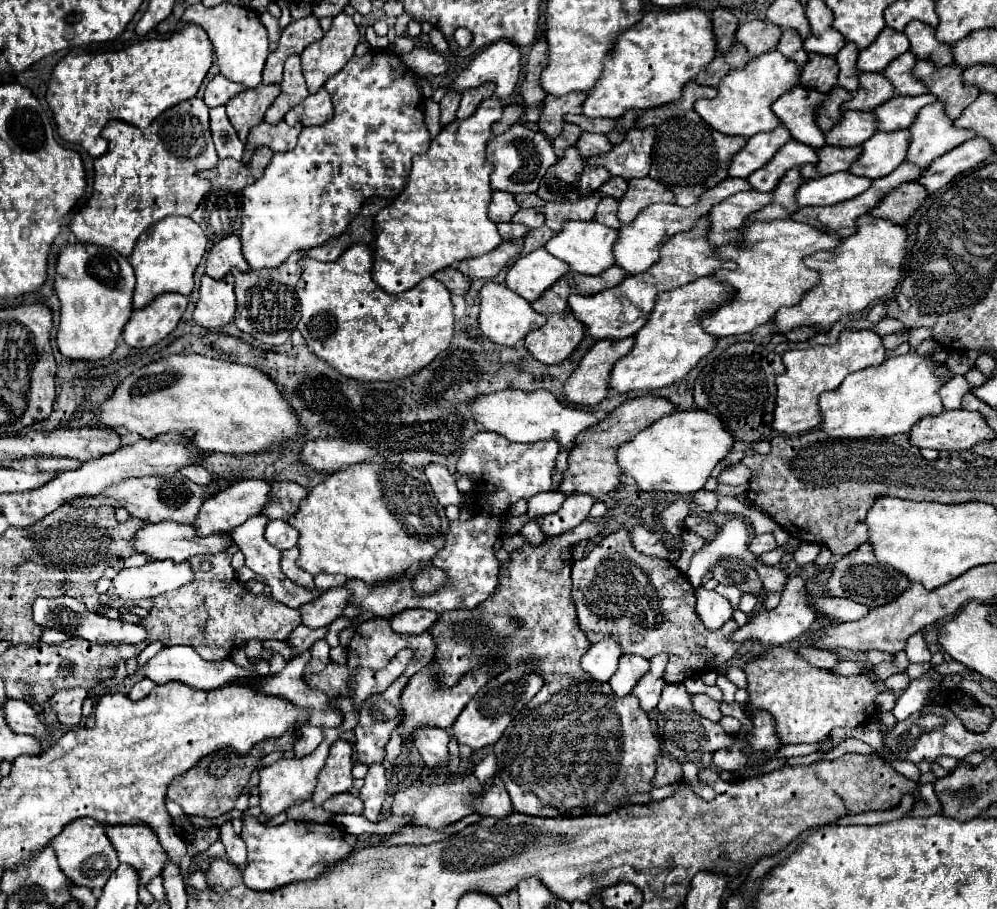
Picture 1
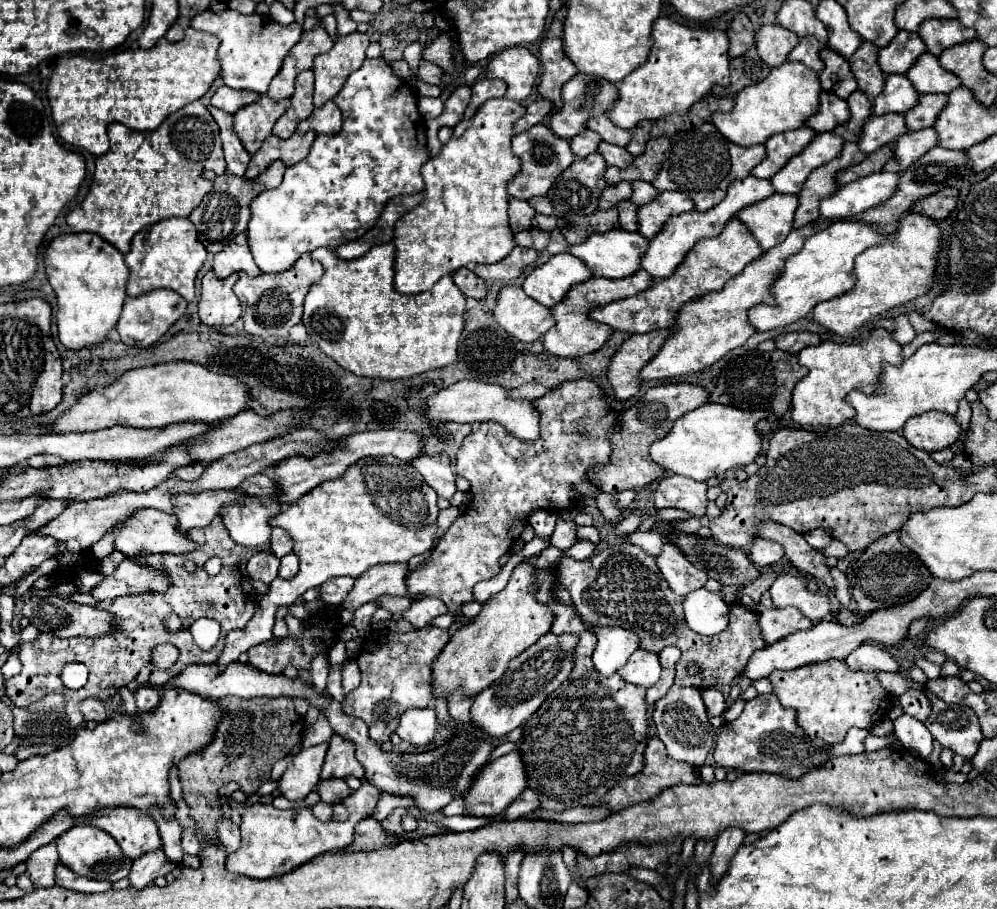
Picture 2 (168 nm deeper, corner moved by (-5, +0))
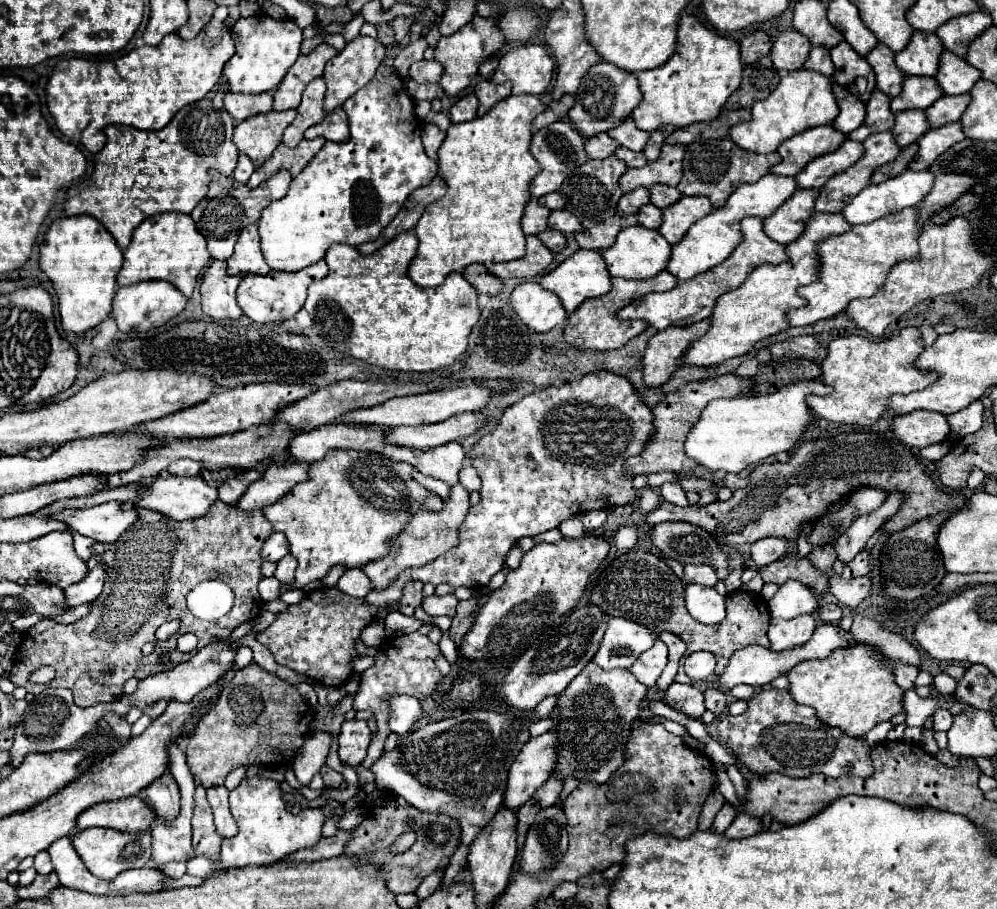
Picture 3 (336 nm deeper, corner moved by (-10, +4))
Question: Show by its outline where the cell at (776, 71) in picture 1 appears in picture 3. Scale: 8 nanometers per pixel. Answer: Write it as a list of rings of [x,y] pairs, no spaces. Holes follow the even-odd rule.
[[[799,68],[799,70],[787,72],[781,78],[775,92],[771,92],[763,100],[757,100],[751,106],[751,120],[731,126],[729,136],[733,142],[737,142],[737,146],[745,150],[767,154],[767,152],[775,152],[785,138],[791,138],[793,134],[799,134],[801,130],[807,130],[813,126],[829,124],[833,122],[835,116],[837,116],[837,102],[831,92],[831,80],[813,70]]]

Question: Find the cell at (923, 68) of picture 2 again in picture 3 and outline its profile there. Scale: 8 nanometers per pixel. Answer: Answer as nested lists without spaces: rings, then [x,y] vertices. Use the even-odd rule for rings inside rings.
[[[947,50],[941,54],[935,80],[943,94],[967,94],[979,78],[981,72],[969,66],[961,56],[955,56]]]

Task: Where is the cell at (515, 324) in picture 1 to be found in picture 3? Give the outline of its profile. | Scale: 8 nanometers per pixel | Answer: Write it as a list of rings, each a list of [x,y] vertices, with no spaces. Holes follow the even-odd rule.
[[[537,282],[519,284],[511,292],[511,308],[519,320],[535,332],[549,332],[567,320],[561,300],[553,292],[543,290]]]

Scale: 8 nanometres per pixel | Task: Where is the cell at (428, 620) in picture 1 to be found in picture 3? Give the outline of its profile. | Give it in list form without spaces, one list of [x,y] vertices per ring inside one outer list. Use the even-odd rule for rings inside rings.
[[[447,594],[447,596],[429,596],[423,600],[423,610],[429,616],[439,616],[445,614],[449,618],[455,616],[455,608],[457,608],[457,598],[455,594]]]

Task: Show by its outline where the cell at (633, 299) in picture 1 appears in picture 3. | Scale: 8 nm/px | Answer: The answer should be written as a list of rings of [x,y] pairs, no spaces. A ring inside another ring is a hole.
[[[753,216],[743,218],[741,220],[741,236],[743,236],[741,242],[737,244],[737,248],[731,252],[731,256],[725,262],[697,274],[691,280],[677,282],[677,286],[673,290],[659,292],[659,294],[647,294],[643,298],[639,298],[635,304],[629,304],[623,310],[619,310],[617,318],[629,318],[629,320],[639,318],[657,330],[665,330],[667,326],[689,326],[699,320],[705,320],[711,314],[715,300],[721,294],[741,286],[741,282],[747,278],[747,274],[755,266],[759,266],[761,262],[769,262],[769,264],[785,262],[783,246],[773,242],[769,236],[765,236],[763,226],[761,226],[761,218],[753,218]]]

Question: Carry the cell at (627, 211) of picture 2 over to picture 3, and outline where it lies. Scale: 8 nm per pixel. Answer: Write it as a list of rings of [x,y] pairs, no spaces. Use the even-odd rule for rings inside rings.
[[[653,204],[641,206],[637,216],[639,216],[639,224],[645,226],[645,228],[657,228],[661,224],[661,210]]]

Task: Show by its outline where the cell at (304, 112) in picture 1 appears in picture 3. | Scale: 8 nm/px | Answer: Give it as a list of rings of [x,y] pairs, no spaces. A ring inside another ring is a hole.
[[[343,108],[333,110],[331,114],[327,114],[323,118],[323,122],[309,126],[305,130],[305,138],[317,138],[323,136],[325,140],[333,140],[333,142],[345,142],[349,138],[349,122],[347,122],[347,114]]]

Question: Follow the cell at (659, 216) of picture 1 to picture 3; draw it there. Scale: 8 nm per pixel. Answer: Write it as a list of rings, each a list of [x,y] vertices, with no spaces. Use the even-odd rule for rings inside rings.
[[[765,174],[763,178],[759,178],[753,184],[741,184],[725,202],[723,208],[717,208],[713,212],[709,212],[707,216],[703,216],[699,222],[695,222],[687,234],[671,246],[671,258],[667,264],[667,272],[671,272],[677,280],[689,280],[699,272],[705,272],[713,266],[717,266],[719,262],[723,262],[733,248],[737,246],[737,242],[741,240],[739,234],[739,222],[745,216],[769,216],[773,214],[773,210],[777,206],[781,206],[781,202],[785,202],[793,192],[795,192],[795,180],[789,176],[777,176],[777,174]]]

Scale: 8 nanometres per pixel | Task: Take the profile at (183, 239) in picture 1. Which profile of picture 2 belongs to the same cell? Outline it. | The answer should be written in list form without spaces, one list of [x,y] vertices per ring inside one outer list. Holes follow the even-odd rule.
[[[166,218],[148,228],[140,230],[134,240],[130,252],[124,256],[124,262],[130,270],[128,282],[126,282],[126,294],[136,298],[144,292],[156,290],[156,288],[168,288],[178,292],[184,300],[194,300],[194,282],[196,276],[206,260],[206,248],[198,240],[196,228],[188,218]]]

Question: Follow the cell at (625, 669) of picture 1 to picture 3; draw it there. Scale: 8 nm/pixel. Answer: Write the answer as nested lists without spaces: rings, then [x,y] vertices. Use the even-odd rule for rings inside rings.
[[[655,640],[655,644],[649,650],[645,650],[633,662],[633,666],[629,670],[645,686],[655,686],[655,682],[661,676],[665,664],[667,664],[667,646],[661,640]]]

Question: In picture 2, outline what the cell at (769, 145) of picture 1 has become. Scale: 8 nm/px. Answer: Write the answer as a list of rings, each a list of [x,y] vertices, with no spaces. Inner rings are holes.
[[[802,126],[802,128],[788,130],[788,132],[768,138],[768,142],[766,142],[768,158],[752,170],[752,176],[772,178],[780,168],[786,166],[786,162],[790,158],[800,154],[800,148],[804,148],[806,142],[810,142],[814,136],[816,136],[814,130],[808,130],[808,126]]]

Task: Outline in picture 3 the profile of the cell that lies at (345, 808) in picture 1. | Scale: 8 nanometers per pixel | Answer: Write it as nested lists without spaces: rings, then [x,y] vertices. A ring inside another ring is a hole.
[[[327,766],[321,768],[321,776],[323,776],[323,782],[327,788],[339,788],[343,784],[343,774],[339,774]]]

